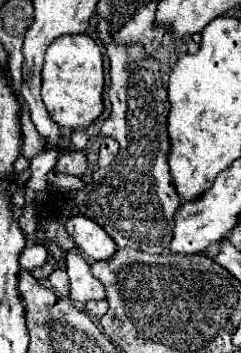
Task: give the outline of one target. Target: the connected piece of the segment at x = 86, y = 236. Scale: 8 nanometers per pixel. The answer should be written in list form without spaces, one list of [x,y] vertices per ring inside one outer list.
[[[78,215],[68,219],[66,229],[70,237],[76,241],[76,245],[94,261],[108,259],[118,251],[118,247],[114,245],[114,239],[110,239],[106,231],[100,225],[94,225],[94,221],[90,221],[88,217]]]

